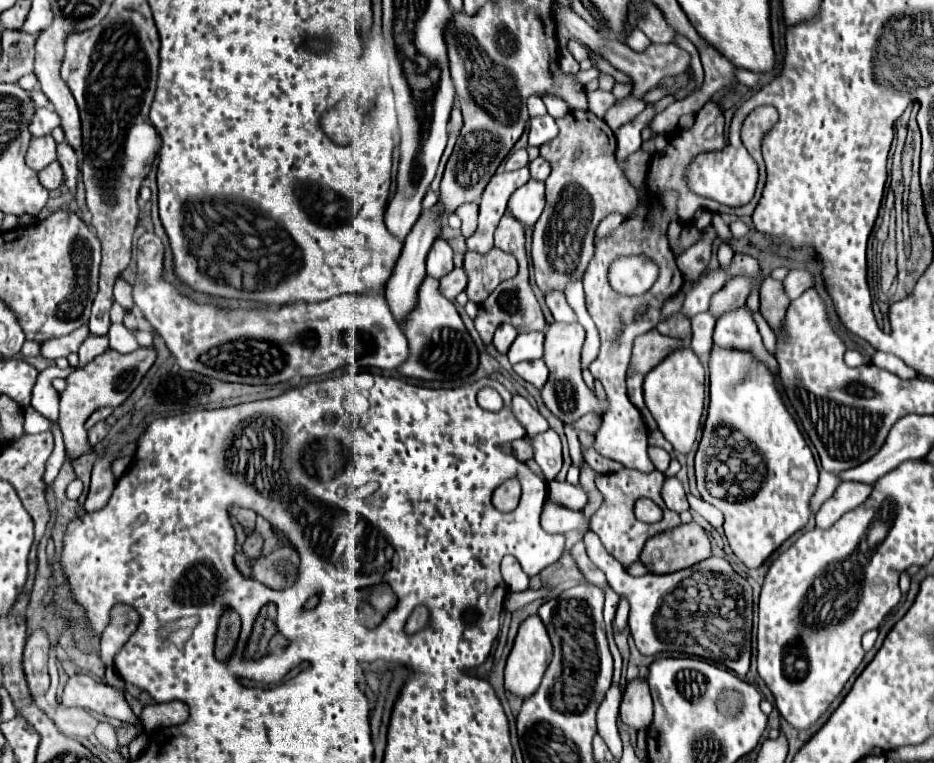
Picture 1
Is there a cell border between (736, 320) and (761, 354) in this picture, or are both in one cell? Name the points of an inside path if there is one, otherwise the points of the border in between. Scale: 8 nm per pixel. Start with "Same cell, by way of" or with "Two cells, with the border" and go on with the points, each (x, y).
Same cell, by way of (752, 336)

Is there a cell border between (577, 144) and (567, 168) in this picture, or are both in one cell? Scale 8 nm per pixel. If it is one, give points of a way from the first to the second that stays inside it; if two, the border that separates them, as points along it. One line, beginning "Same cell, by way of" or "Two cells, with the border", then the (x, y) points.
Same cell, by way of (569, 154)

